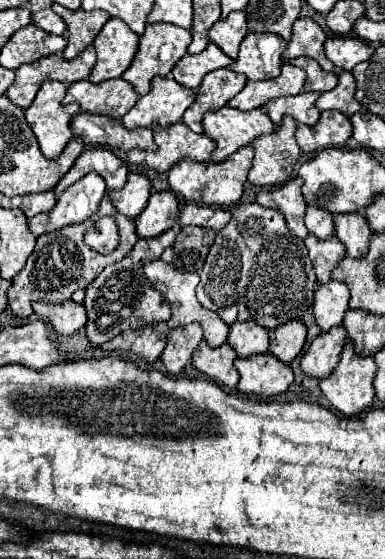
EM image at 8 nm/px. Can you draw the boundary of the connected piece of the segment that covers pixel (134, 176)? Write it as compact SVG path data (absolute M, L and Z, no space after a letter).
M129 173L129 181L119 191L109 191L109 197L117 211L121 211L127 217L137 217L151 195L151 181L141 173Z

